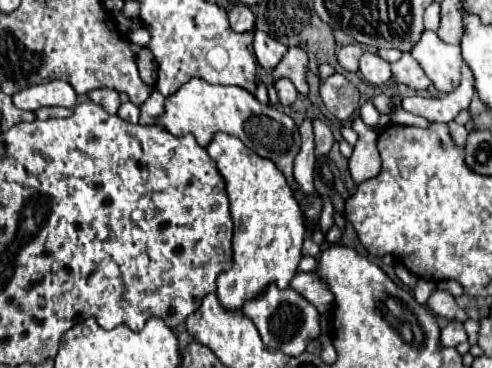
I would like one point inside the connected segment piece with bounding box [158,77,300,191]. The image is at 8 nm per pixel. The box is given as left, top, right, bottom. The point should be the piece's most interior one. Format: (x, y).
(199, 108)

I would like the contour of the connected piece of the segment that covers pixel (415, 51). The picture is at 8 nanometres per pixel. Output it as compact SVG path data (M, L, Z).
M424 29L410 49L410 55L420 63L440 93L450 93L458 87L462 65L460 45L444 43L434 31Z

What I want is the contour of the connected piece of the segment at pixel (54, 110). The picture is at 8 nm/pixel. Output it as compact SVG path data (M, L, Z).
M42 107L36 113L36 119L52 119L52 117L68 117L72 115L70 109L64 109L64 107Z

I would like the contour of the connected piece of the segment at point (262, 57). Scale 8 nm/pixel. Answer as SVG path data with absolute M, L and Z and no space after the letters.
M256 31L256 37L254 37L254 55L256 55L258 63L264 69L272 71L280 63L280 59L286 55L286 51L288 51L288 47L284 47L276 39L264 35L264 31Z

